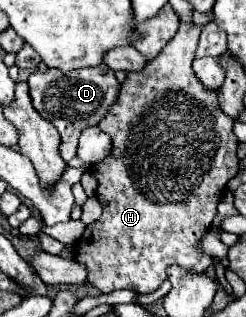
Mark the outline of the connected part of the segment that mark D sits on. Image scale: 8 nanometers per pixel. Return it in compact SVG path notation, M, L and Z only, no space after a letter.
M106 64L74 70L70 74L62 74L60 70L54 70L54 68L48 68L46 72L36 70L34 74L30 74L28 84L30 84L30 96L36 110L40 112L42 118L52 122L54 128L60 132L60 140L62 140L60 156L64 162L70 162L70 158L76 156L78 136L82 134L84 128L98 124L106 116L108 108L116 102L118 90L120 90L120 84L114 72Z

